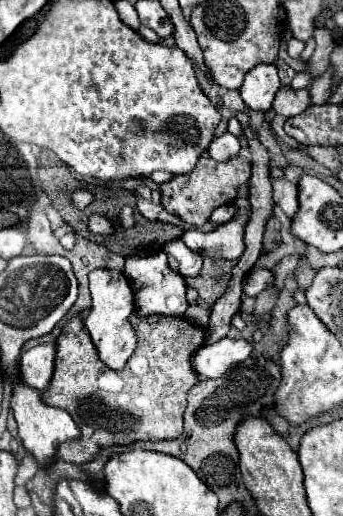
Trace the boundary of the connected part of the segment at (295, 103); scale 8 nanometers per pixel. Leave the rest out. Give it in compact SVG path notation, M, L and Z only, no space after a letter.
M280 86L272 108L276 110L276 114L292 118L292 116L300 114L302 110L306 110L306 106L310 106L310 104L312 102L310 102L308 90L294 90L290 86Z

